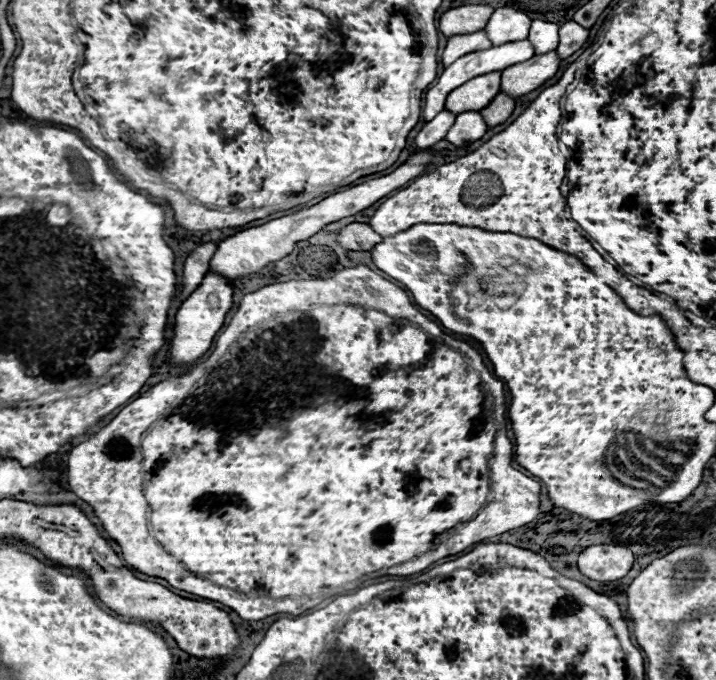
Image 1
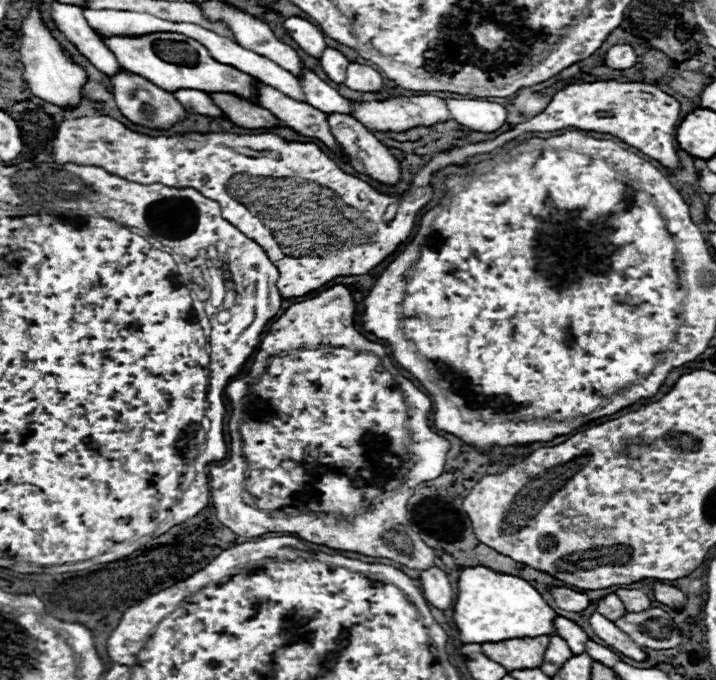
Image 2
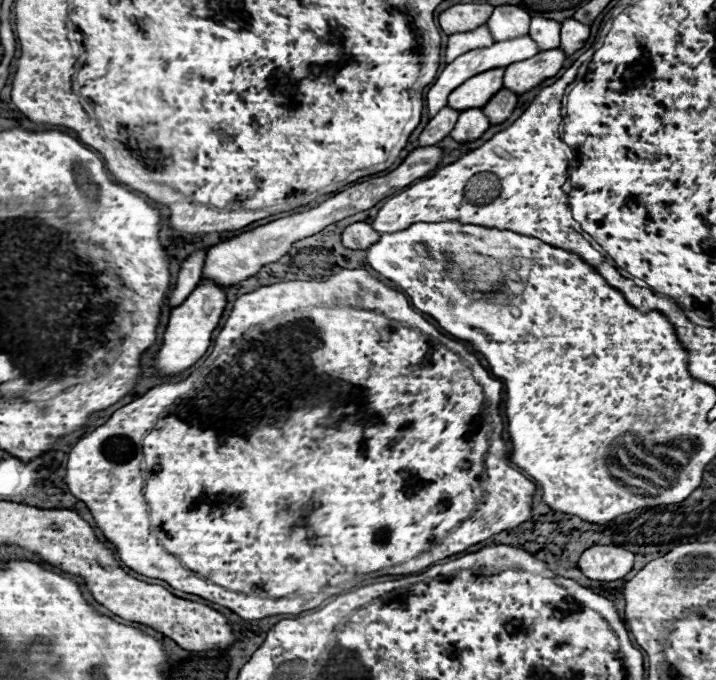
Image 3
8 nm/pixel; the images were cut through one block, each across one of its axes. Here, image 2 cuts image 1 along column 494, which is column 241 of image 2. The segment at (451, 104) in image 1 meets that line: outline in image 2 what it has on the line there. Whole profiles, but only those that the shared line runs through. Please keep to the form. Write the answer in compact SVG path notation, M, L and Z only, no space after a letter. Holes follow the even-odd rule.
M154 32L144 36L102 36L104 46L116 54L118 64L126 66L128 72L142 74L144 78L150 78L156 86L162 86L164 90L180 90L180 88L192 88L202 92L222 92L230 90L242 98L250 98L256 102L256 92L252 88L252 76L216 62L210 52L196 40L176 34L176 32Z

